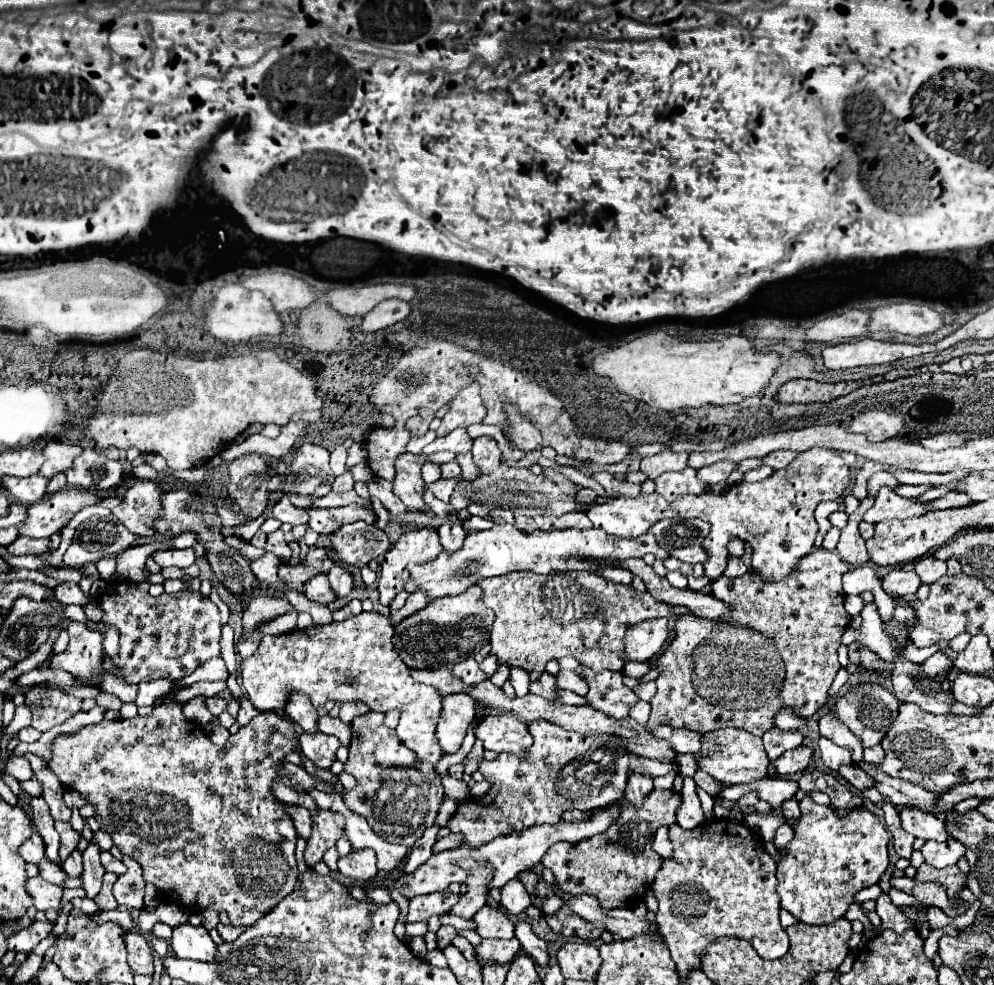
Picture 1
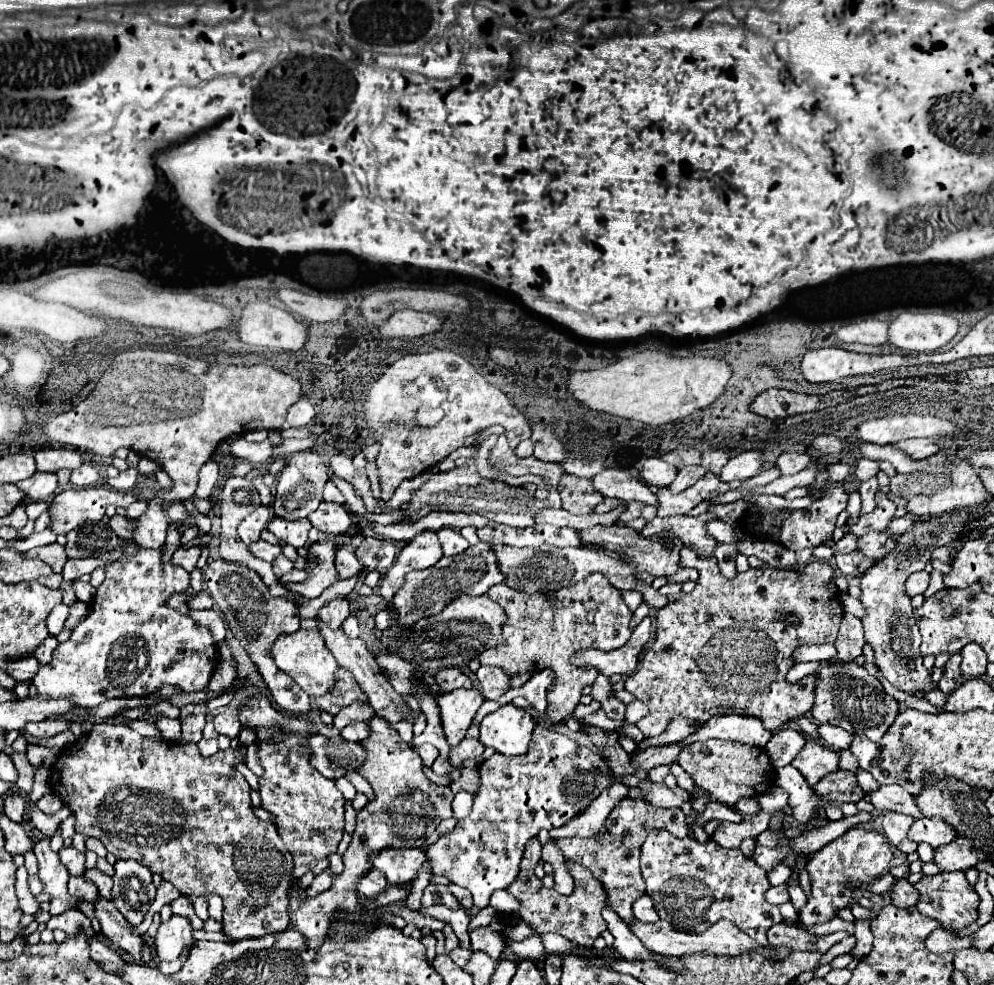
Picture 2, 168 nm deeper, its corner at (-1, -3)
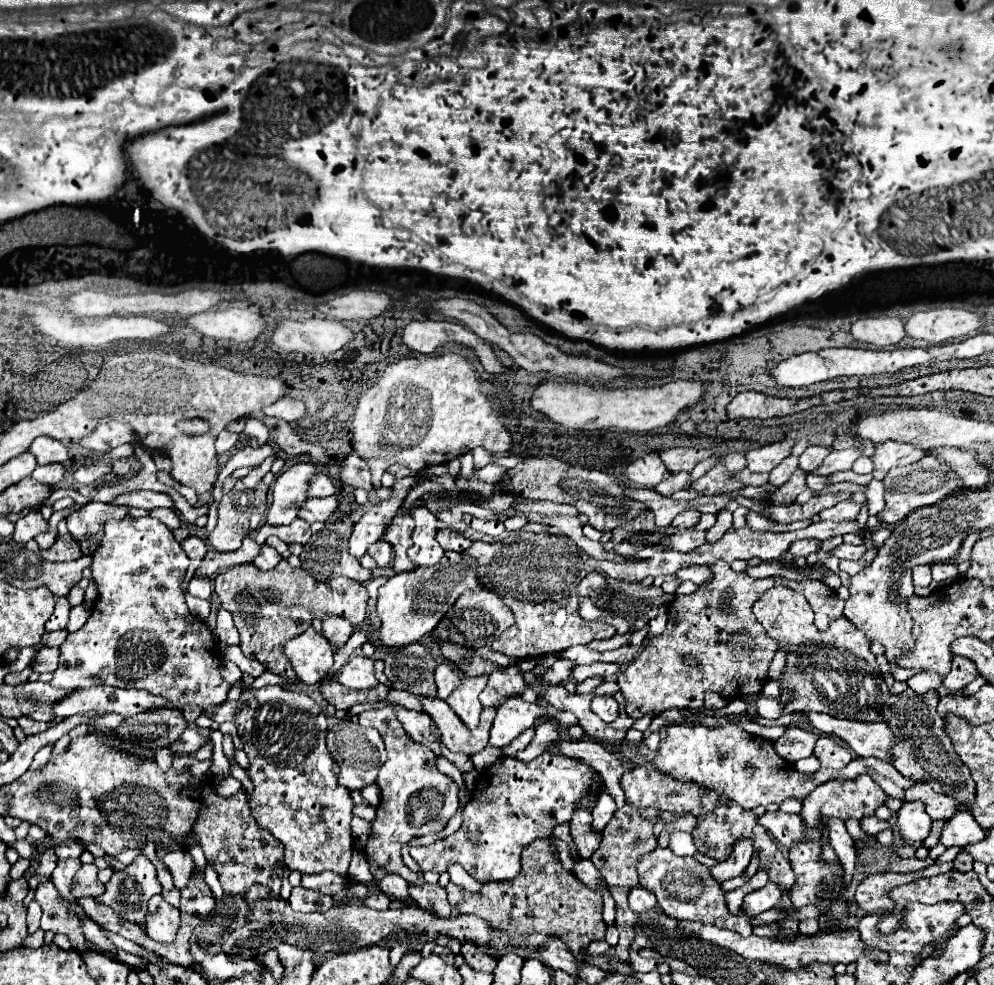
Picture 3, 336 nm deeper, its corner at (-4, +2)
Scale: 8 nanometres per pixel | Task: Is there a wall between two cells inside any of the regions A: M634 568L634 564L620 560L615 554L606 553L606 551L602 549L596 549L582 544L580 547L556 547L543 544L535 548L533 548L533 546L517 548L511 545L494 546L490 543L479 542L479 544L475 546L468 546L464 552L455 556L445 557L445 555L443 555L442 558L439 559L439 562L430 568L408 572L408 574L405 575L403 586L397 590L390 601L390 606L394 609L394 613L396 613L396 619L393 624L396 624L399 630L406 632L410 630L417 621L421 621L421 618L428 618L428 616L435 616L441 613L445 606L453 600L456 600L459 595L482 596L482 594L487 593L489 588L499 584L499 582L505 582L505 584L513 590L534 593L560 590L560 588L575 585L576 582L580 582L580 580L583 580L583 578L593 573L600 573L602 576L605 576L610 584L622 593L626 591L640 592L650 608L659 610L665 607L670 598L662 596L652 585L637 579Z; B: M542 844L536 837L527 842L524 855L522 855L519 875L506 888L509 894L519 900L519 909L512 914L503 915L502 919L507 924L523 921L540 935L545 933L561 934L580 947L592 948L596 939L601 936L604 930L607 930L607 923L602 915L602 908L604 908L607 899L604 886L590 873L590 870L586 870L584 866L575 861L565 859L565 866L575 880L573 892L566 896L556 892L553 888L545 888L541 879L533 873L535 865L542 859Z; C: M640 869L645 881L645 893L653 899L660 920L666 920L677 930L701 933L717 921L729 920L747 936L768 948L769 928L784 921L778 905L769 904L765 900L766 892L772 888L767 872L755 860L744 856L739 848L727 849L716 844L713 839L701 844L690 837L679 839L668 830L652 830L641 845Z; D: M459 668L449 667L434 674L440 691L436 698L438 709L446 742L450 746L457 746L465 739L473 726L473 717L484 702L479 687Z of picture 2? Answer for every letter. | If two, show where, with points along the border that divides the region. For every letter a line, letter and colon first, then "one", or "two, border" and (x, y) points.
A: two, border (493, 545), (493, 553), (499, 570), (504, 576), (504, 581)
B: one
C: one
D: two, border (474, 686), (457, 688), (440, 693)

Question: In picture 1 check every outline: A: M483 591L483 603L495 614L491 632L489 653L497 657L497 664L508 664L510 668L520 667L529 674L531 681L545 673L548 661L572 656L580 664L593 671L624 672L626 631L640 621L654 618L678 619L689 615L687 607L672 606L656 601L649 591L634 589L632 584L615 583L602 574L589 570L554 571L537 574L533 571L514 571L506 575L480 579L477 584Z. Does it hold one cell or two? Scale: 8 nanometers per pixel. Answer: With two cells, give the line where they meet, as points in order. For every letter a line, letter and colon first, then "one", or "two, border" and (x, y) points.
A: one

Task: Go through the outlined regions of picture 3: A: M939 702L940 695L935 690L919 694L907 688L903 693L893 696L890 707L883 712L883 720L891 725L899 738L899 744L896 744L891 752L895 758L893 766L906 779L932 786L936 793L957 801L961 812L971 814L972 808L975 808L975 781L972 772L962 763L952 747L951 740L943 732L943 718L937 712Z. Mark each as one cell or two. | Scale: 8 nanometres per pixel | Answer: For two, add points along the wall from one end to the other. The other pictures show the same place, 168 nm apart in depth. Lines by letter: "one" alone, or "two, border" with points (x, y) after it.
A: one

